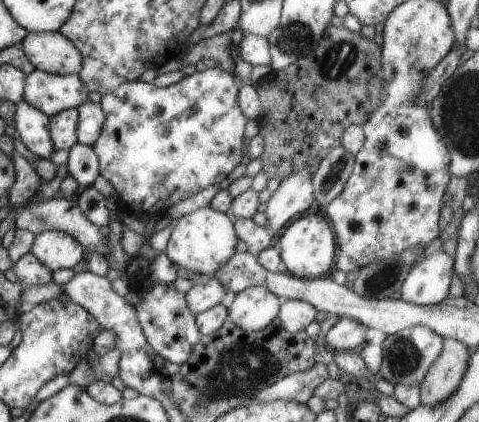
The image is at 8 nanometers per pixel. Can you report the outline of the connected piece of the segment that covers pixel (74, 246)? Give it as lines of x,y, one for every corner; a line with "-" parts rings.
44,230
34,234
30,253
52,272
72,269
83,258
85,250
66,232

